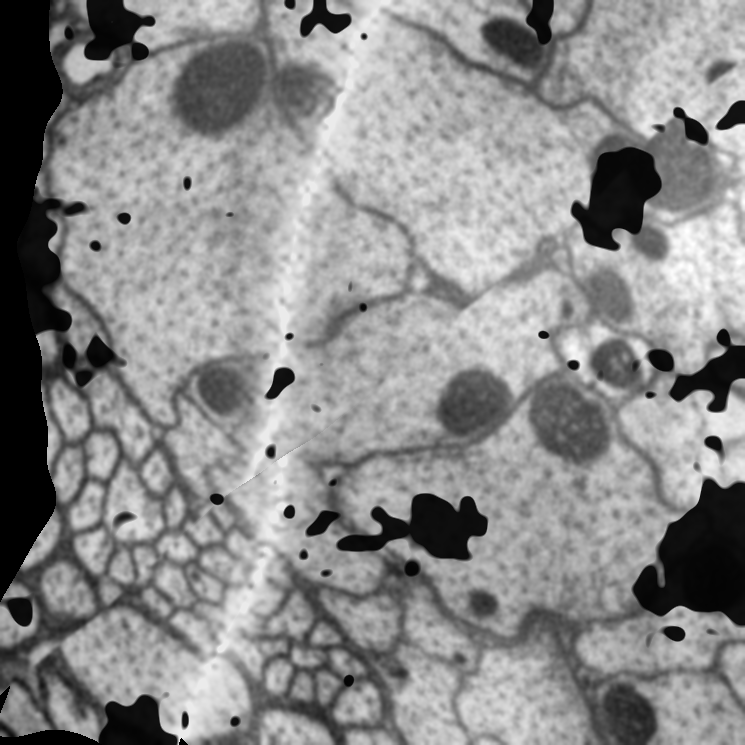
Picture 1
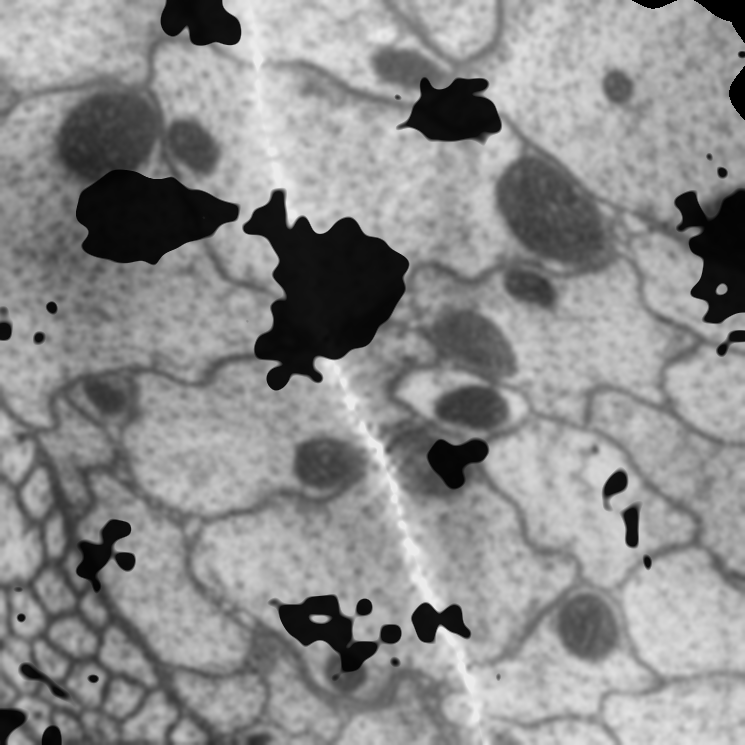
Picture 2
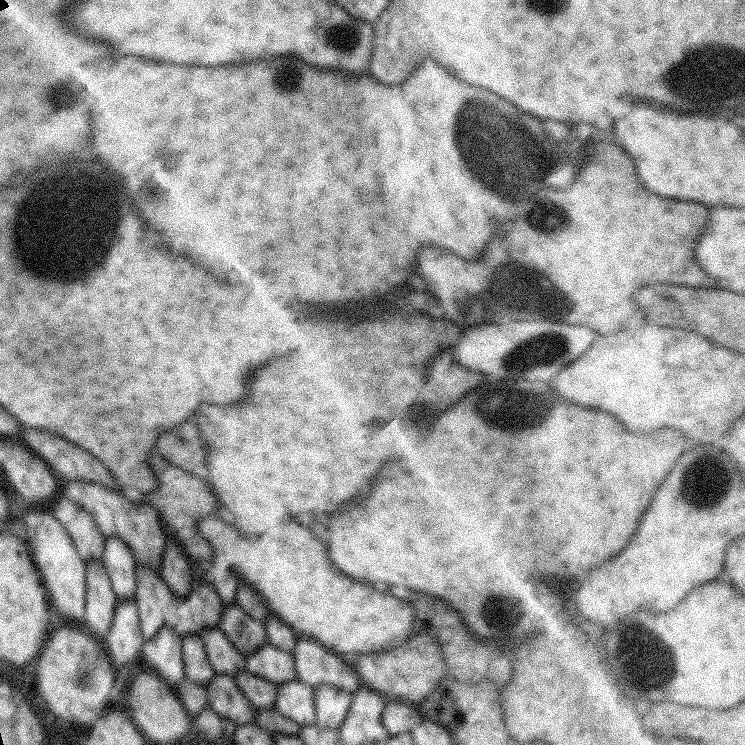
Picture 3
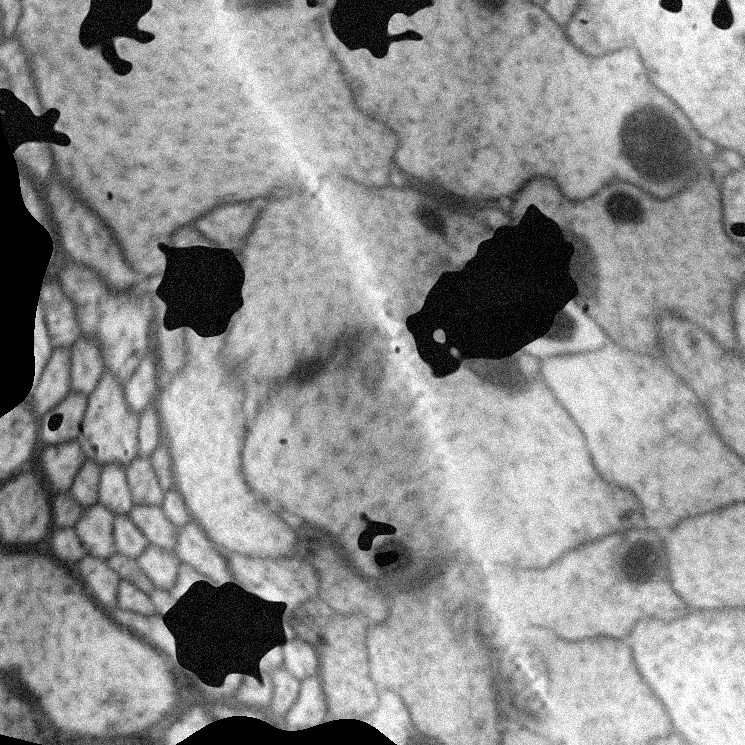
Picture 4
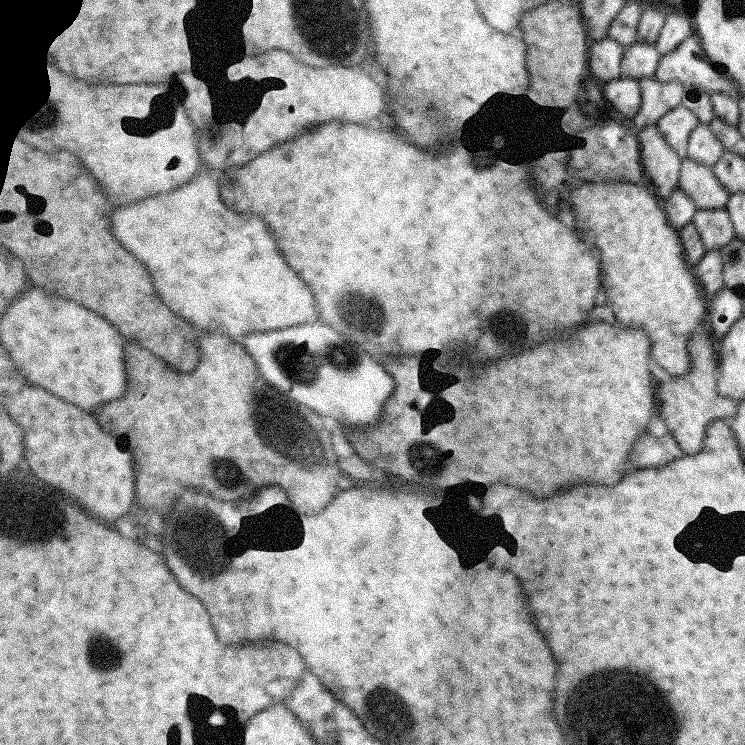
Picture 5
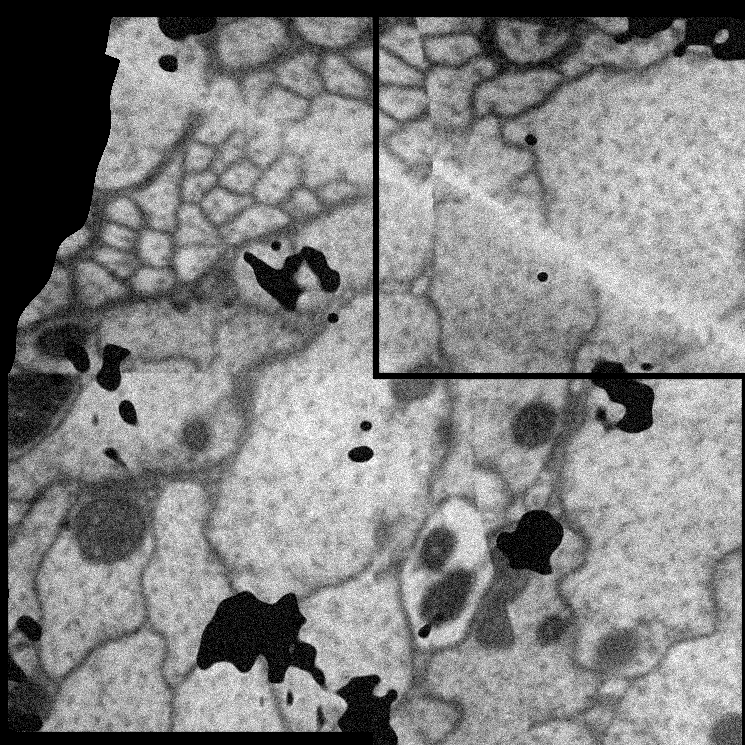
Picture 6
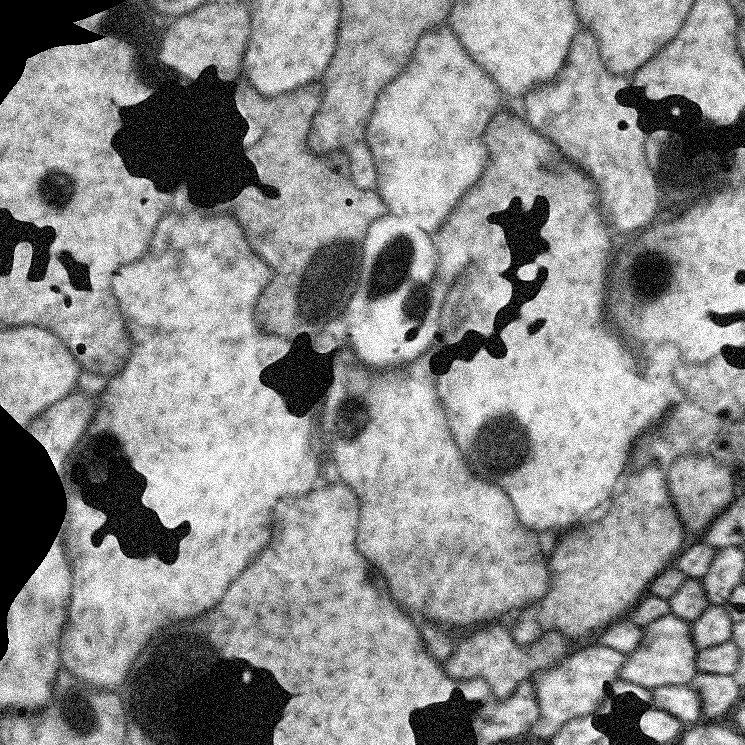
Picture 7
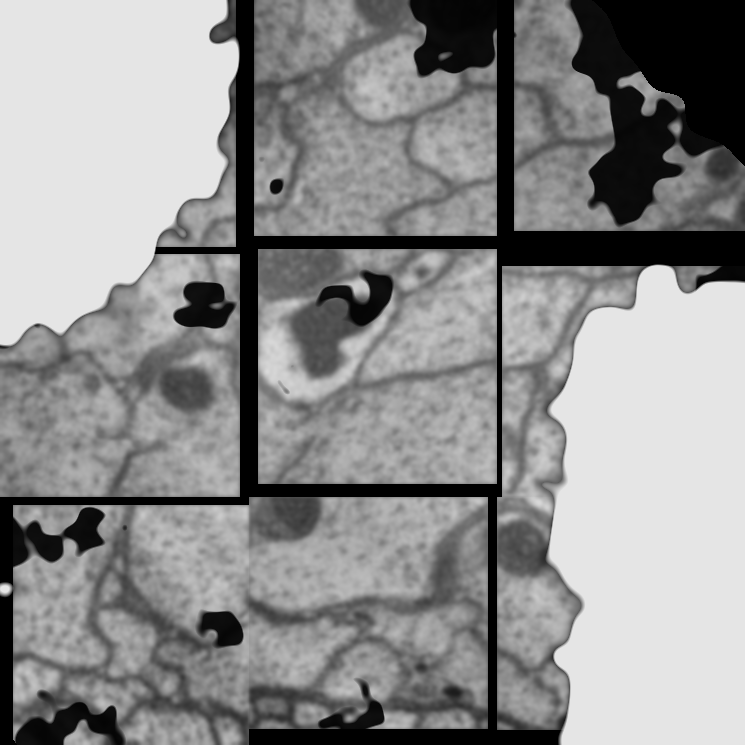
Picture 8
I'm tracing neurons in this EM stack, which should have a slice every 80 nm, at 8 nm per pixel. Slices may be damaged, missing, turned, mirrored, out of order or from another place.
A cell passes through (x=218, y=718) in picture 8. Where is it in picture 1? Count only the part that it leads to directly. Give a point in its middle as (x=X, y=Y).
(x=158, y=475)

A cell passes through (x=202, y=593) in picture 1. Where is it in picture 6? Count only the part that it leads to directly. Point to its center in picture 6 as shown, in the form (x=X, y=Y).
(x=262, y=151)

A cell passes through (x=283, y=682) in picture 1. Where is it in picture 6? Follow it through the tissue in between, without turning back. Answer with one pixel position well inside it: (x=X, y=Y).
(x=122, y=211)

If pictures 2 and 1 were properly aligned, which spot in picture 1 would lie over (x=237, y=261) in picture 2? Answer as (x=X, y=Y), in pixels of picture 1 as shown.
(x=349, y=180)

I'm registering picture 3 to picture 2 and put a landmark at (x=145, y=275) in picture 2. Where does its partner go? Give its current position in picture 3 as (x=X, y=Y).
(x=172, y=324)

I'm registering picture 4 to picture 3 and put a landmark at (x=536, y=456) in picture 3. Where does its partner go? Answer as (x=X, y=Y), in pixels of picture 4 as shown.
(x=508, y=429)

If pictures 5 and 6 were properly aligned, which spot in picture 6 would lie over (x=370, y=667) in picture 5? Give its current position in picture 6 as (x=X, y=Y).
(x=736, y=497)

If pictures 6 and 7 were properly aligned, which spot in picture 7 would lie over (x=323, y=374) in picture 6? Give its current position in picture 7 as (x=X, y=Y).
(x=598, y=388)

